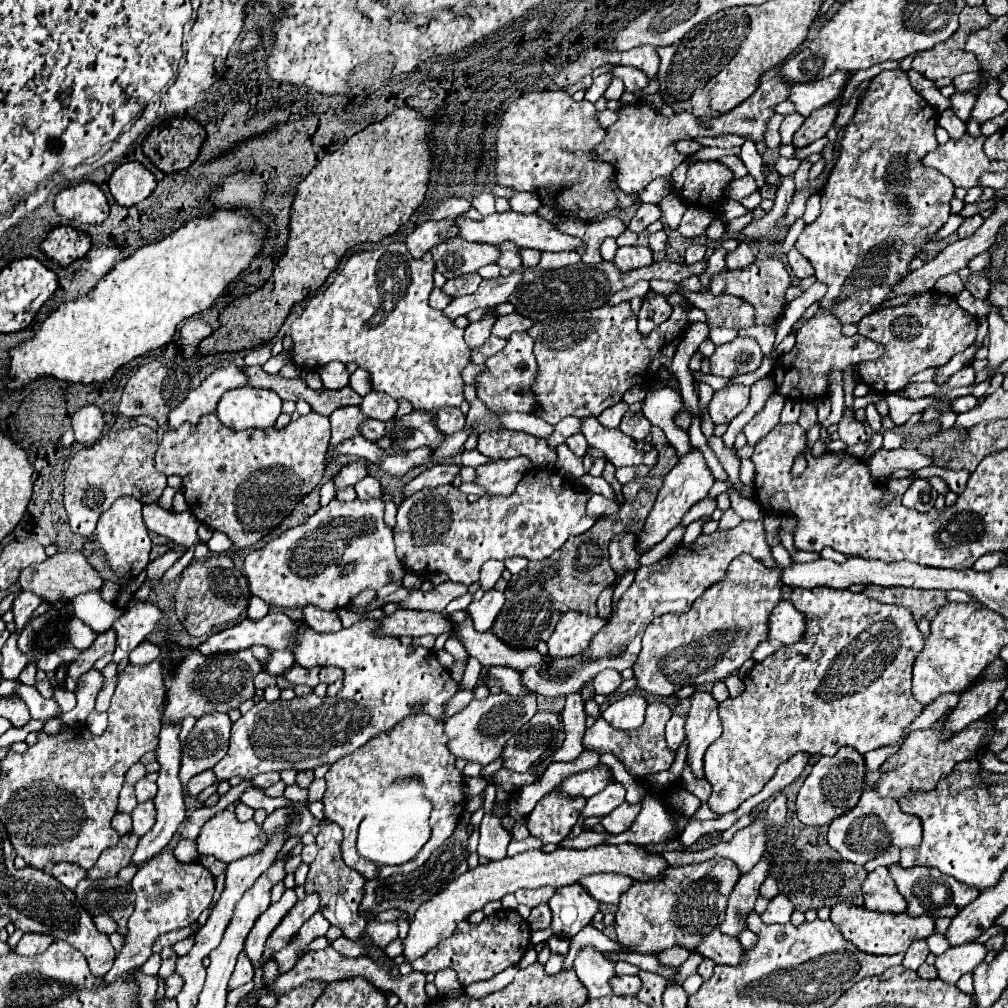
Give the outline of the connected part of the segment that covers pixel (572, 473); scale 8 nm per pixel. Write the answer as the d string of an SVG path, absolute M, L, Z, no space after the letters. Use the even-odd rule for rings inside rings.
M560 444L560 446L556 448L556 452L558 452L556 470L558 470L560 474L564 474L566 478L582 478L582 476L586 474L586 470L584 470L584 466L582 466L582 458L574 456L566 444Z

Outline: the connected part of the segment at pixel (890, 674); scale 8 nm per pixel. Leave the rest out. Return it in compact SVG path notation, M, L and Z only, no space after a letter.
M820 586L820 588L812 588L812 590L796 588L790 596L790 602L806 618L806 630L804 630L802 638L792 646L784 646L784 648L776 650L776 654L770 654L764 662L756 662L754 668L750 670L750 674L744 678L744 686L746 686L744 692L738 698L728 698L718 706L718 712L720 712L720 718L722 718L722 724L724 724L724 732L716 742L712 742L712 746L704 754L704 774L706 774L706 780L712 784L712 794L708 798L708 806L716 814L734 812L744 800L758 794L766 786L766 782L774 776L776 768L782 762L786 762L790 756L798 754L798 752L832 756L842 746L850 746L850 748L856 748L860 754L866 754L870 750L896 744L900 740L900 734L908 726L908 722L912 722L912 718L916 718L920 714L920 710L924 708L924 706L920 706L920 702L916 702L916 698L912 694L912 666L914 666L916 654L924 646L924 636L918 630L918 626L912 618L912 612L908 608L880 604L874 598L868 598L866 594L854 594L850 590L832 590L828 586Z

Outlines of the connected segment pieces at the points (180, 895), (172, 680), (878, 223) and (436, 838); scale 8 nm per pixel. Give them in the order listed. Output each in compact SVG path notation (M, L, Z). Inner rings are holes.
M162 852L138 868L136 876L132 878L132 888L136 892L136 908L128 920L124 946L116 954L112 970L106 974L106 982L112 982L122 972L143 966L152 955L152 944L160 934L194 924L202 910L206 910L212 902L214 878L200 862L180 864L172 852Z
M192 650L174 670L168 670L166 688L168 688L168 704L164 718L168 722L182 722L186 716L200 718L208 712L228 712L238 708L244 700L254 698L254 676L262 670L262 664L252 656L252 650L238 650L228 654L216 656L202 656L200 652Z
M884 70L862 96L860 106L852 122L846 126L840 140L840 156L828 182L820 190L822 212L808 224L796 240L796 250L814 266L816 280L828 286L828 292L820 298L820 308L832 310L840 324L858 324L860 318L876 310L894 284L908 274L908 262L912 254L928 242L928 236L940 230L950 216L950 198L954 196L952 182L938 170L926 168L920 160L938 146L934 128L938 110L928 106L924 98L910 86L904 70Z
M416 714L412 718L404 718L400 726L388 730L388 734L380 734L380 738L372 738L368 746L360 746L360 750L340 758L326 772L326 792L322 796L324 818L336 822L344 832L342 842L342 860L348 868L360 872L364 878L386 878L392 874L408 874L420 868L430 854L452 836L462 812L464 812L464 794L462 794L462 772L456 770L452 752L448 750L448 738L444 734L444 722L436 718L428 718L428 714ZM386 794L408 794L420 796L432 802L434 810L430 816L432 836L424 844L424 848L416 854L414 860L402 866L378 866L370 860L364 860L356 850L356 834L366 812L372 811L380 804Z

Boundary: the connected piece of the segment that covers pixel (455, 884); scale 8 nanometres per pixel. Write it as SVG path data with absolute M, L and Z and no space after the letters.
M592 846L586 850L554 850L550 854L542 850L526 850L522 854L516 854L512 858L502 858L496 862L490 862L486 866L478 866L474 870L468 870L466 874L454 878L448 882L440 894L432 896L428 902L424 902L418 910L414 920L410 922L410 932L408 938L404 940L404 956L406 962L412 962L420 956L424 956L430 948L434 948L440 940L448 938L458 922L466 920L472 912L482 910L484 904L492 900L502 900L502 896L516 892L518 888L540 888L540 886L568 886L578 882L582 876L594 874L594 872L618 872L624 876L630 876L632 880L654 880L660 878L660 874L666 868L666 860L658 854L652 854L640 846Z

